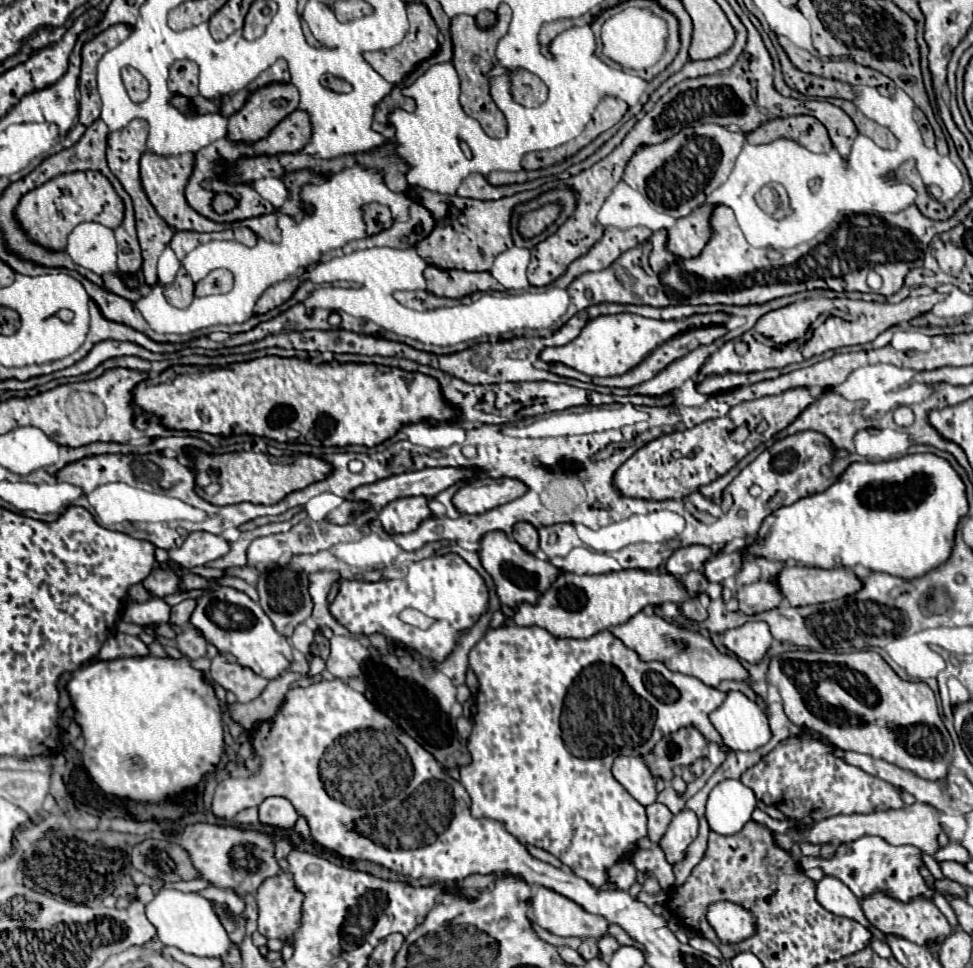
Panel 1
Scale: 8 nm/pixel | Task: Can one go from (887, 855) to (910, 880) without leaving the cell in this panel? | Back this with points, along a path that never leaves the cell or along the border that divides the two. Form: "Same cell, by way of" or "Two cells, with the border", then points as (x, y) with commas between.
Same cell, by way of (901, 870), (906, 882)

